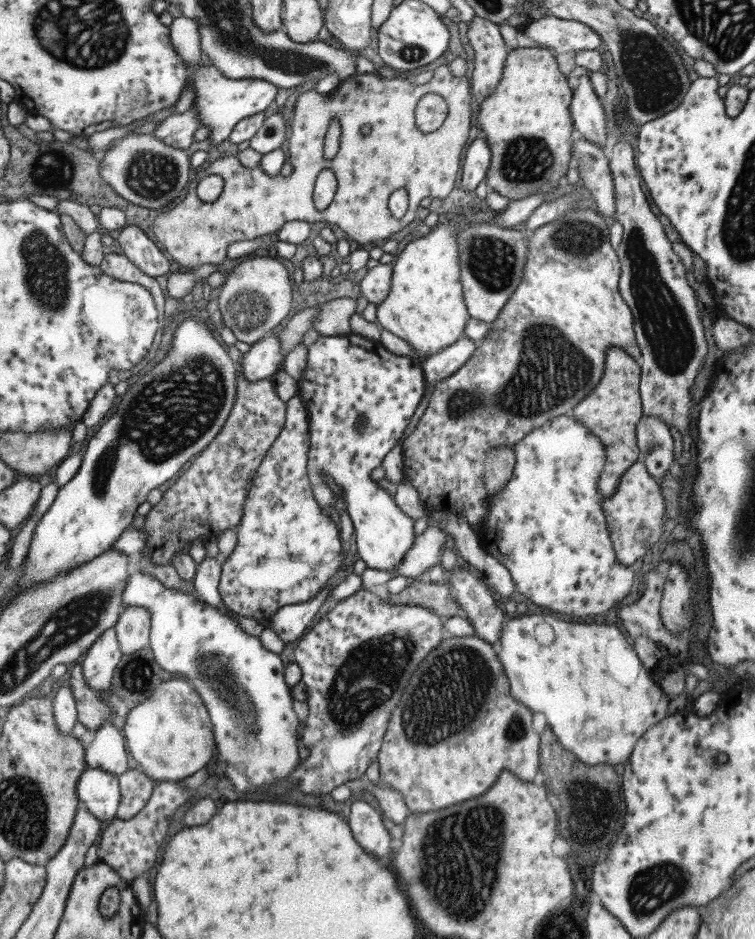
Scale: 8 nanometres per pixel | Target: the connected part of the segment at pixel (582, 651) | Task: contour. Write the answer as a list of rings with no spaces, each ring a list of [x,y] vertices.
[[[527,613],[514,615],[507,618],[504,628],[502,628],[502,634],[500,634],[500,640],[497,641],[495,647],[498,650],[502,667],[504,667],[504,673],[509,679],[510,693],[513,694],[514,699],[524,703],[532,713],[542,713],[546,717],[547,726],[550,726],[552,731],[554,731],[558,742],[588,766],[608,764],[613,767],[615,764],[625,764],[635,748],[636,741],[642,734],[651,726],[658,724],[660,720],[666,718],[666,714],[668,714],[668,706],[670,706],[671,699],[658,683],[658,670],[653,672],[650,672],[650,669],[646,670],[646,666],[640,662],[635,649],[632,648],[632,642],[628,639],[627,634],[619,623],[613,624],[612,621],[609,621],[600,625],[596,623],[567,622],[560,617],[554,617],[553,614]]]

